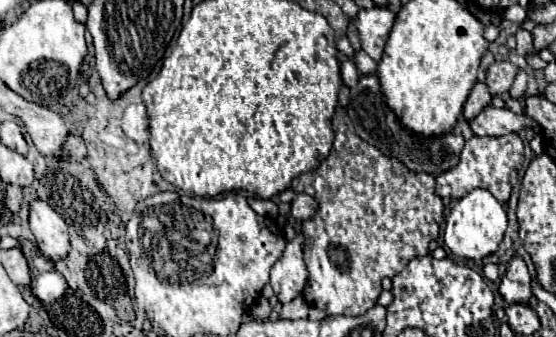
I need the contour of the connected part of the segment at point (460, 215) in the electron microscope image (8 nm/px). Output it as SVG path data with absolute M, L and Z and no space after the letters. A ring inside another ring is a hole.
M474 189L452 207L446 219L444 243L454 255L460 255L466 259L484 259L486 255L498 249L506 233L506 227L508 227L508 217L502 203L490 191Z

